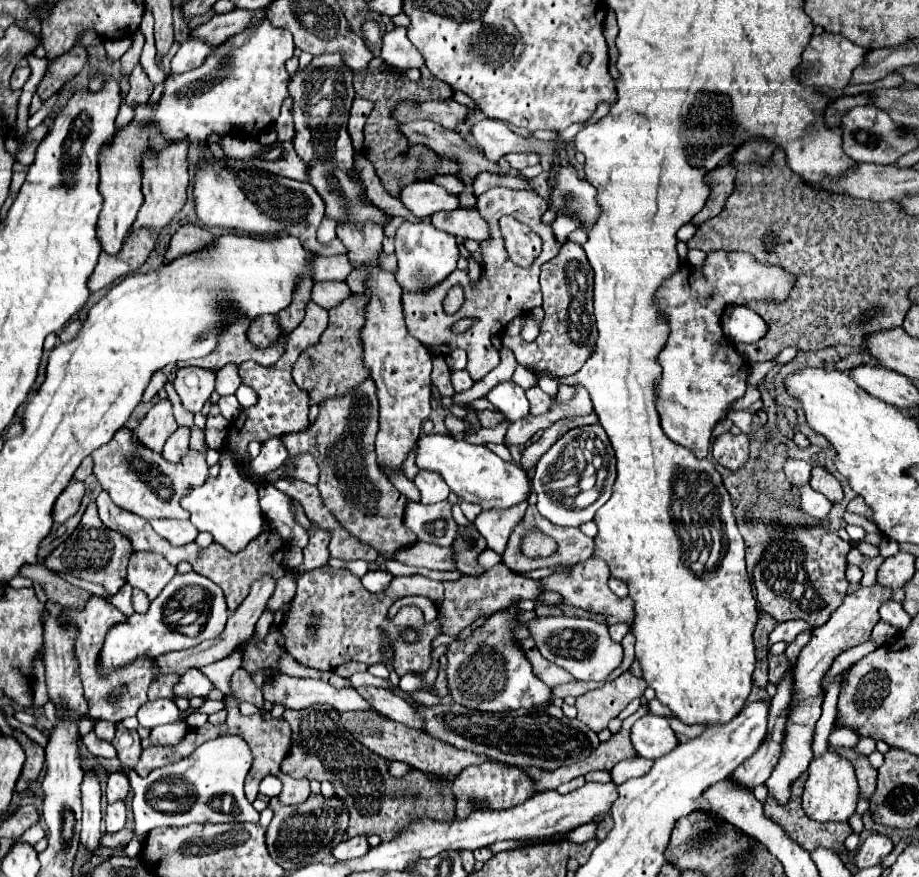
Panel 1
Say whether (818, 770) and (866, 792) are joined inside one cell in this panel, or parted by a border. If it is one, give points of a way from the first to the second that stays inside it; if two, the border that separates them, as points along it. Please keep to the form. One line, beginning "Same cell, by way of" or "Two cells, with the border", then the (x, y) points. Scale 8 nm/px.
Two cells, with the border (829, 751), (839, 754), (842, 758), (848, 759), (848, 762), (850, 762), (850, 764), (853, 766), (855, 777), (857, 778), (860, 798)

